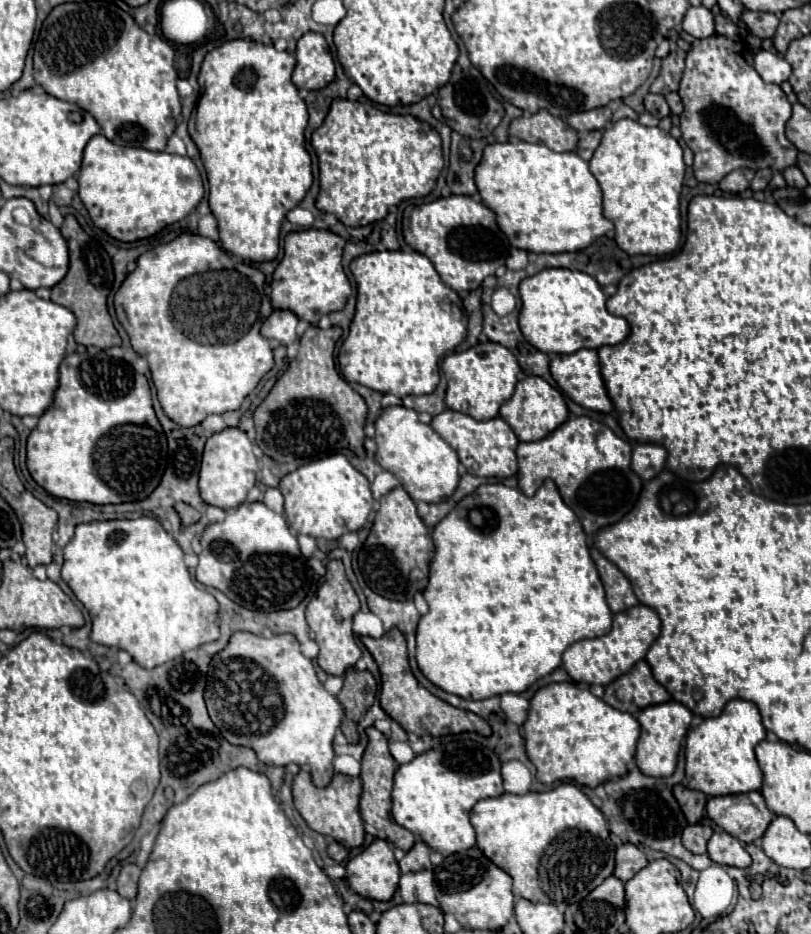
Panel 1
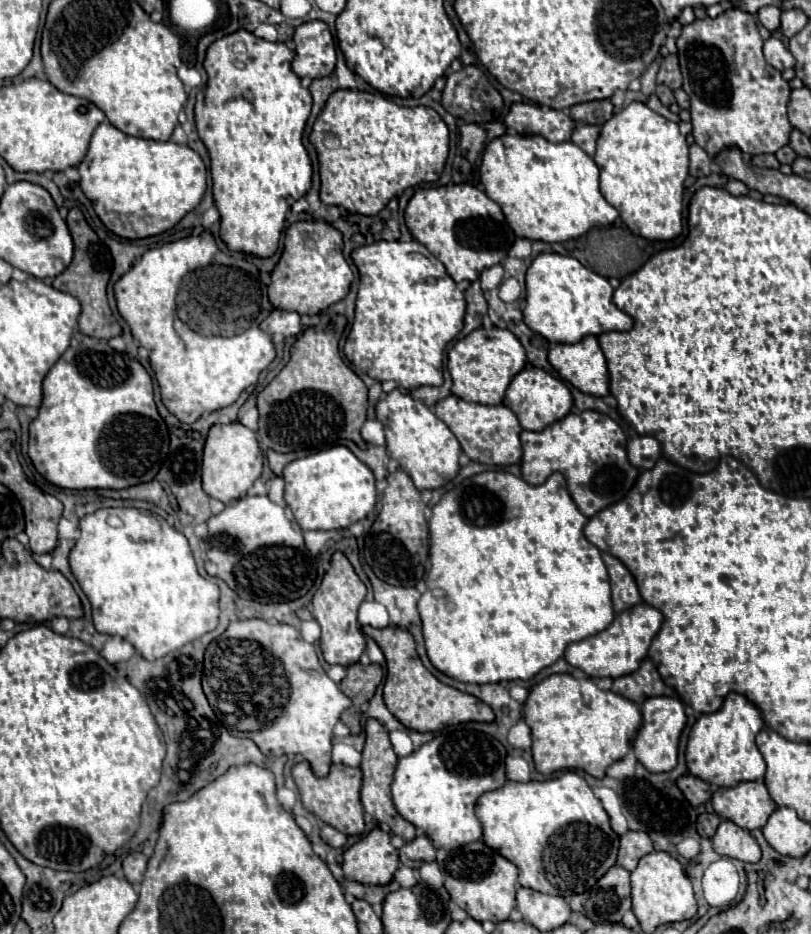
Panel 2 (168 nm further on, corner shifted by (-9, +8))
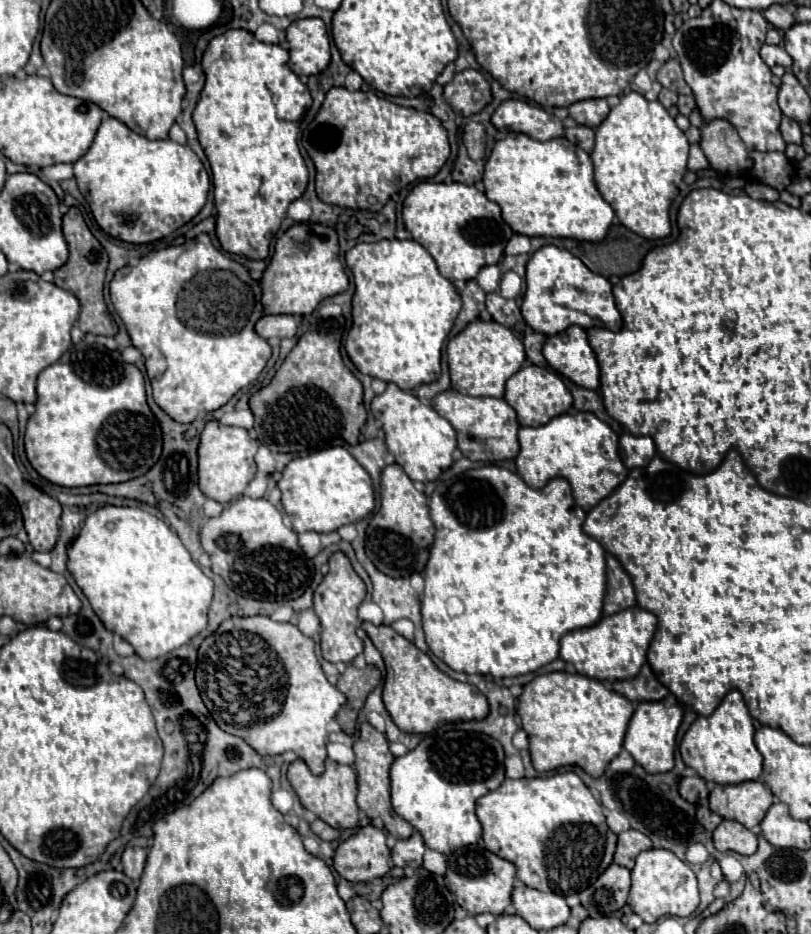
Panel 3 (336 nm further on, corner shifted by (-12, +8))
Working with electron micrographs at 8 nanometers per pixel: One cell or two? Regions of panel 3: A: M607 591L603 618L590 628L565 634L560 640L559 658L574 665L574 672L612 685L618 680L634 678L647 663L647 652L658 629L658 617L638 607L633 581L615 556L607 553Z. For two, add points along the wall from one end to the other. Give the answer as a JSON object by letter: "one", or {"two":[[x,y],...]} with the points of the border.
{"A":{"two":[[637,605],[626,607],[616,613],[603,615]]}}

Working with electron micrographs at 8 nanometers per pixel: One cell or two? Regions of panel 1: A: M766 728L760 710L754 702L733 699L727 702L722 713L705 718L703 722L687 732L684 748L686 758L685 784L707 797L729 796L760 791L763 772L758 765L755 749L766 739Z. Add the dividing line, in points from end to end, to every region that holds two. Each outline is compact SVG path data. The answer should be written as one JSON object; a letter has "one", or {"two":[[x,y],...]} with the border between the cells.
{"A":"one"}

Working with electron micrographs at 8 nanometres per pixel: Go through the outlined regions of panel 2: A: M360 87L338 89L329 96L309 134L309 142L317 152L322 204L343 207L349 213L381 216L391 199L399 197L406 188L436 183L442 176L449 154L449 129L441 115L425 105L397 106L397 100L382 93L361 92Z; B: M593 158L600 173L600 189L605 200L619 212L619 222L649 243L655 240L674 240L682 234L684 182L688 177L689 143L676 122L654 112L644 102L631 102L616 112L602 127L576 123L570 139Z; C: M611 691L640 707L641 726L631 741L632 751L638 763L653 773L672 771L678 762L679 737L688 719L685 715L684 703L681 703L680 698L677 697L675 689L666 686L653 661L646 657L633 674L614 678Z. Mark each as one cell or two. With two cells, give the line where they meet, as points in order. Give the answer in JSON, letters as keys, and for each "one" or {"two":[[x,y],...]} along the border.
{"A":"one","B":{"two":[[600,127],[595,151],[591,156]]},"C":{"two":[[676,696],[654,695],[648,697],[639,706]]}}

